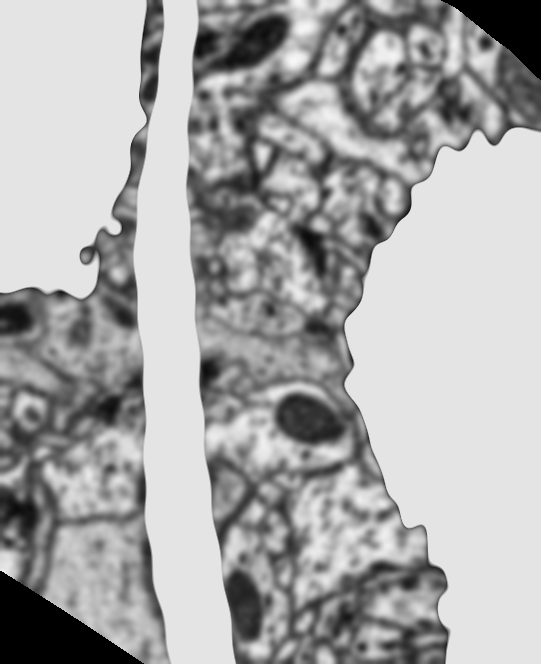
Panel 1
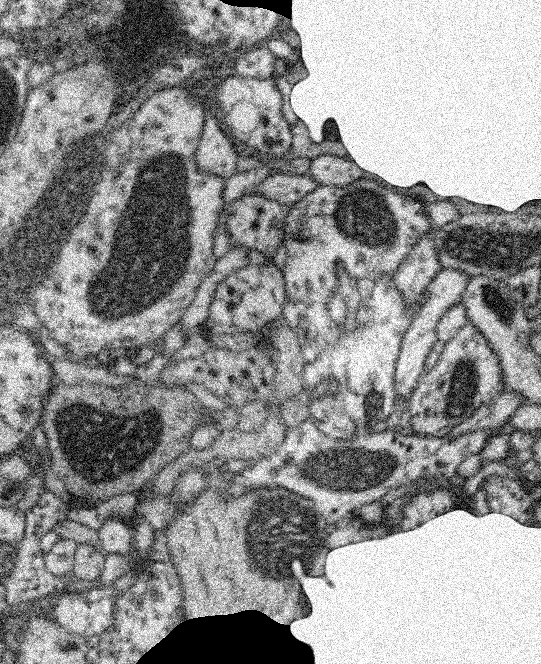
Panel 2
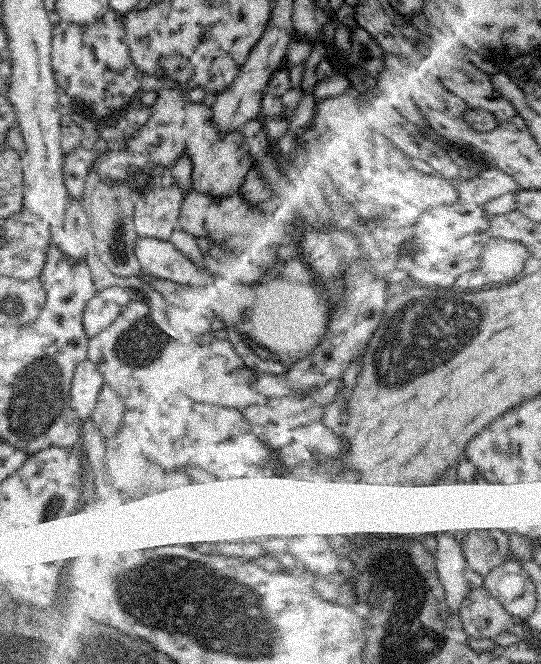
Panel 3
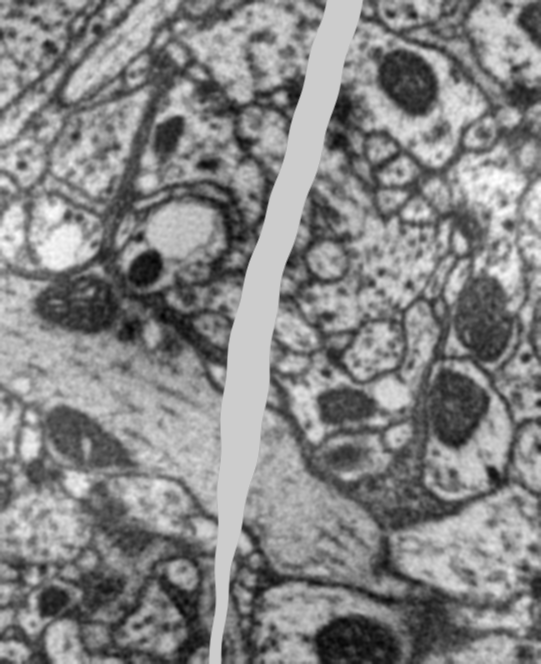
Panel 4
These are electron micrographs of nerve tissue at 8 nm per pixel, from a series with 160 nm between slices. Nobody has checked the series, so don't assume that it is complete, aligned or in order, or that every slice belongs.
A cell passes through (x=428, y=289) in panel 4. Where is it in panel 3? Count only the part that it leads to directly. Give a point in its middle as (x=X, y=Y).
(x=109, y=413)

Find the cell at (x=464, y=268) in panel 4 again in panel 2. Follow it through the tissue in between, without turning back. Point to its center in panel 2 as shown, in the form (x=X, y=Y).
(x=328, y=170)

